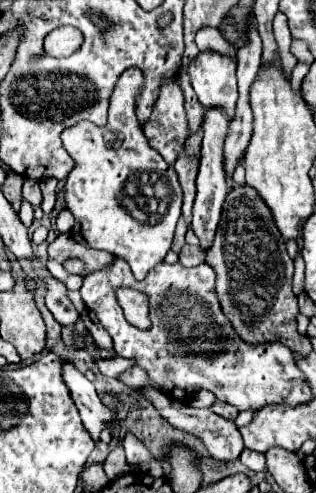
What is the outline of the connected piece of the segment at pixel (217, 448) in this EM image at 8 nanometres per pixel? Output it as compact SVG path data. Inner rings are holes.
M146 389L142 395L144 395L150 403L154 403L154 407L158 409L158 413L160 413L170 425L174 425L174 427L178 427L178 429L182 429L182 431L186 431L186 433L196 435L196 437L206 445L206 449L208 449L208 453L210 453L212 459L222 461L222 463L228 463L228 461L234 461L234 459L240 457L244 445L242 445L242 439L240 439L240 431L238 431L236 425L232 425L232 421L222 419L220 415L212 413L210 409L192 409L192 407L186 407L186 405L182 405L180 401L168 397L168 395L164 395L164 393L156 391L156 389Z

